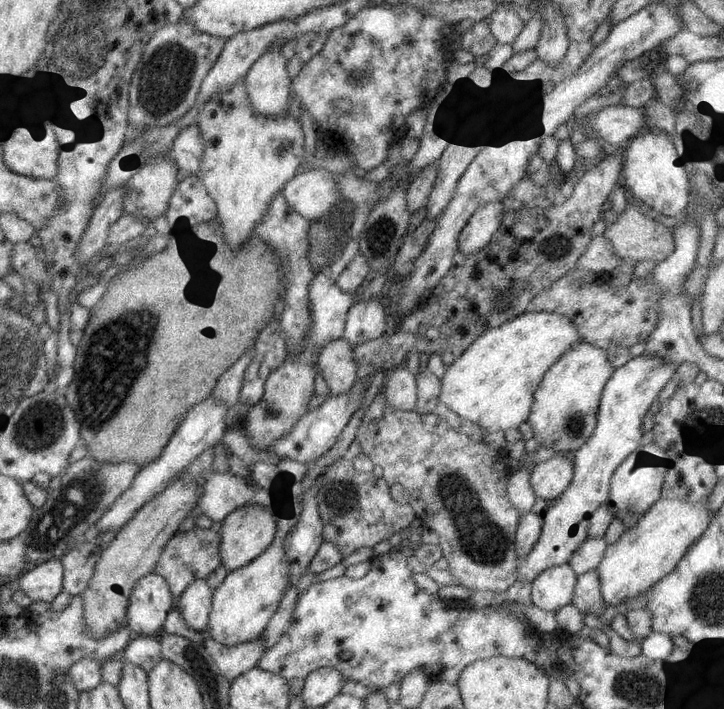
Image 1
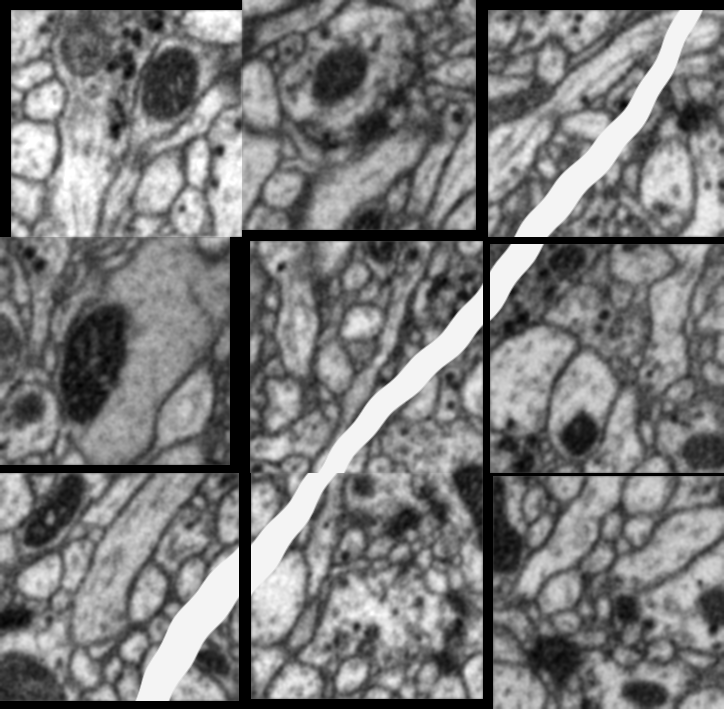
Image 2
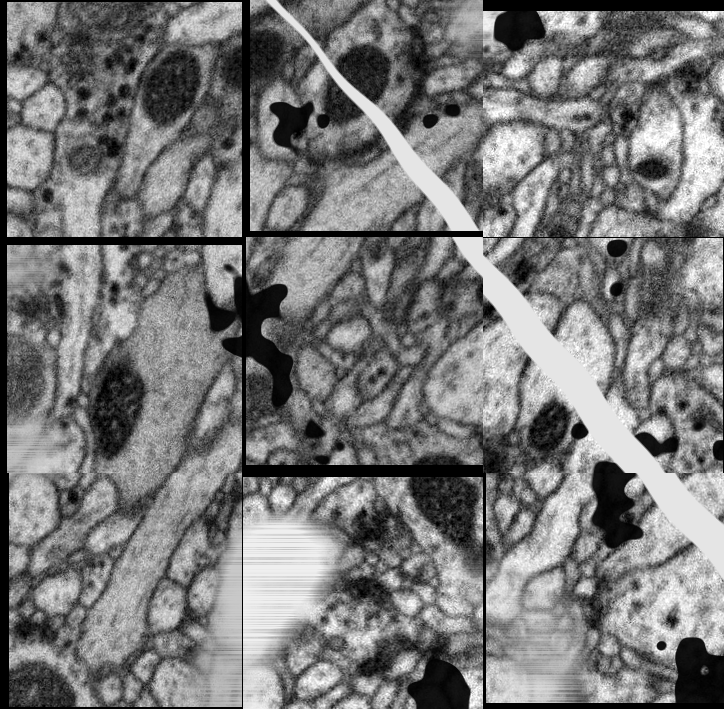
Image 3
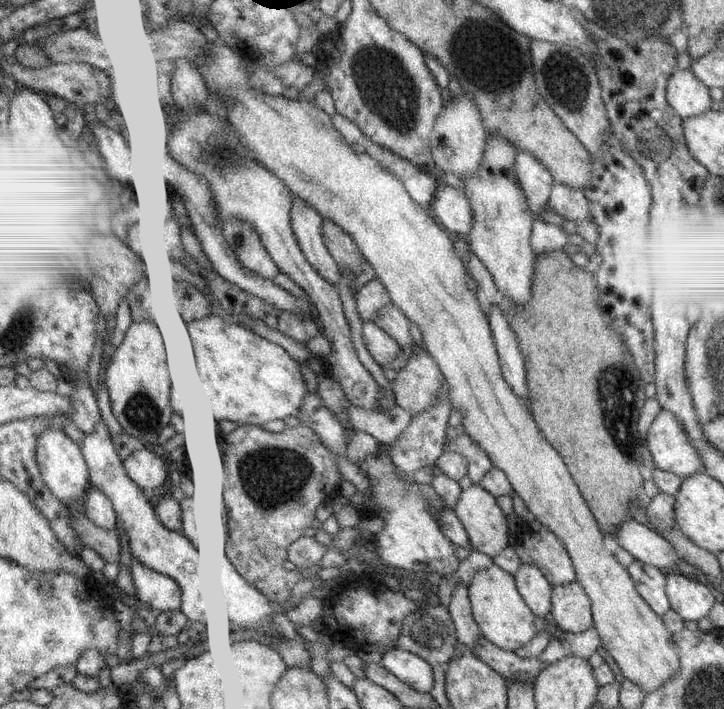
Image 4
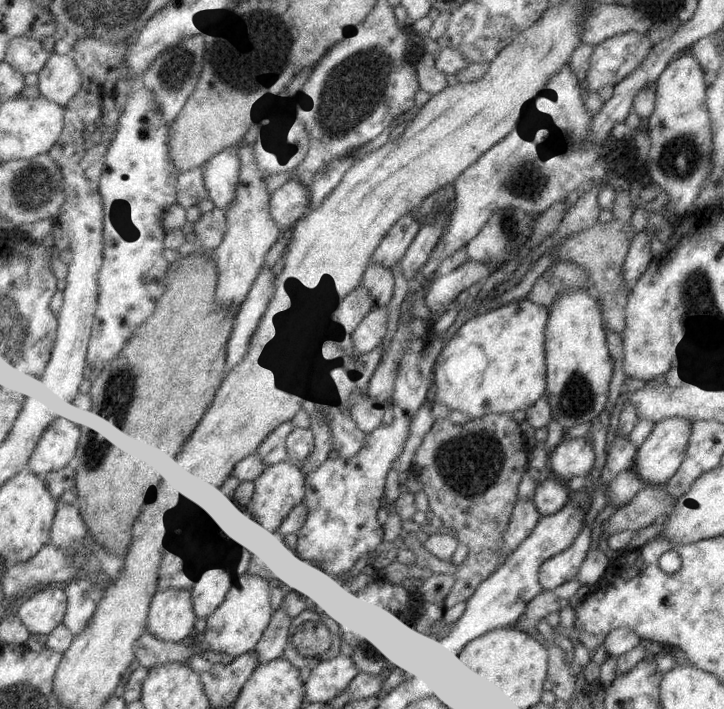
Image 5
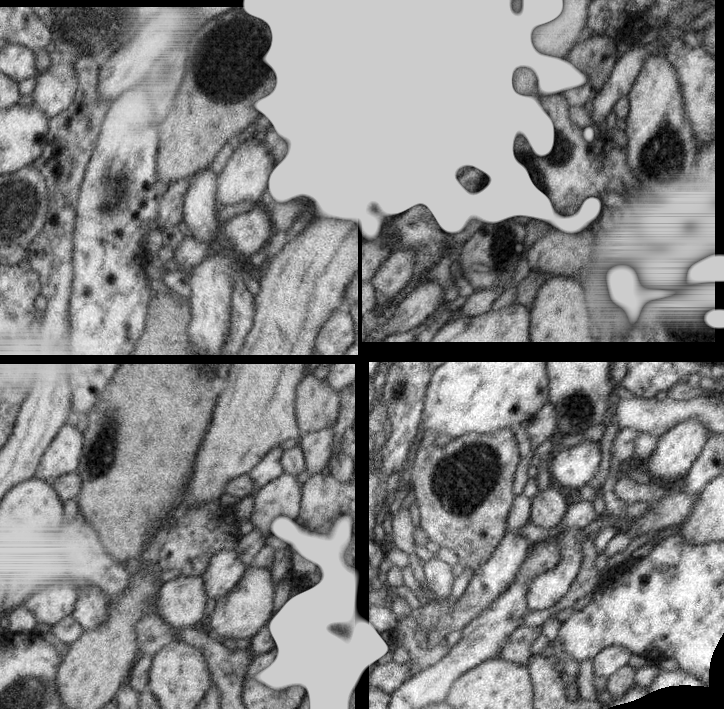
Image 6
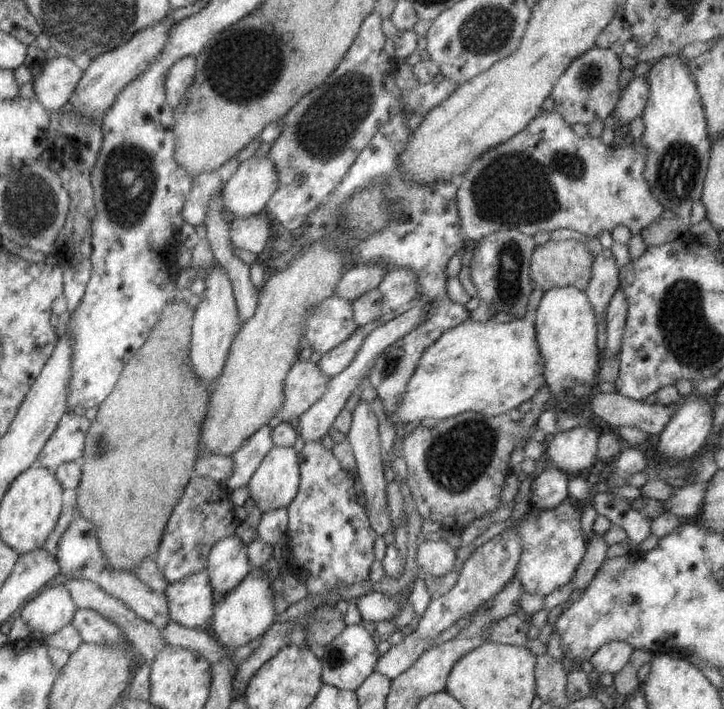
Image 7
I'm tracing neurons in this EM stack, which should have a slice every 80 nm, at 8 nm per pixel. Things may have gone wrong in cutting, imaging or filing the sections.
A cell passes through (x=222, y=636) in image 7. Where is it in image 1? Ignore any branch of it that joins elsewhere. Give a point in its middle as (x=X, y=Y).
(x=240, y=608)

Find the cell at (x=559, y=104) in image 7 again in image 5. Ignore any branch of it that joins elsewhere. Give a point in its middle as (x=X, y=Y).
(x=612, y=60)

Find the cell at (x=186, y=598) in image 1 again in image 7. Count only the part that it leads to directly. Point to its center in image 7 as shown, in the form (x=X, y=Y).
(x=228, y=562)

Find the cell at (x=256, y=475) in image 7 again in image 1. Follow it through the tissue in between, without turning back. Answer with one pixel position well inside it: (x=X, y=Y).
(x=243, y=536)

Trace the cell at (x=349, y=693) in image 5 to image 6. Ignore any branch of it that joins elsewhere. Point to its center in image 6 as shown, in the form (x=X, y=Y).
(x=387, y=678)

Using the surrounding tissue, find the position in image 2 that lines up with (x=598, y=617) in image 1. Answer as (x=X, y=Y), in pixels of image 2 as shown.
(x=598, y=622)

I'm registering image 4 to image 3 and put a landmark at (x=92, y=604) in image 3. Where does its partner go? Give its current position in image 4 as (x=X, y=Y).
(x=655, y=607)

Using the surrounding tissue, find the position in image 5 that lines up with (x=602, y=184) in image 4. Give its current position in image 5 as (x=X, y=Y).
(x=149, y=173)

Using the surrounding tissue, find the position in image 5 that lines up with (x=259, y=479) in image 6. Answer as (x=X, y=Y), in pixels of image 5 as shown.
(x=260, y=462)

